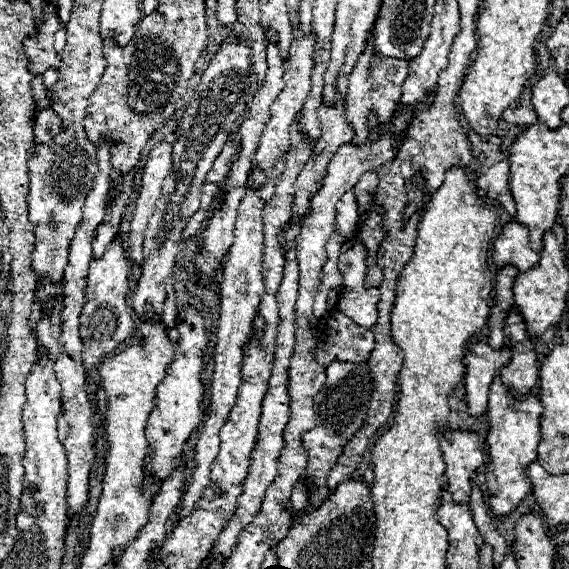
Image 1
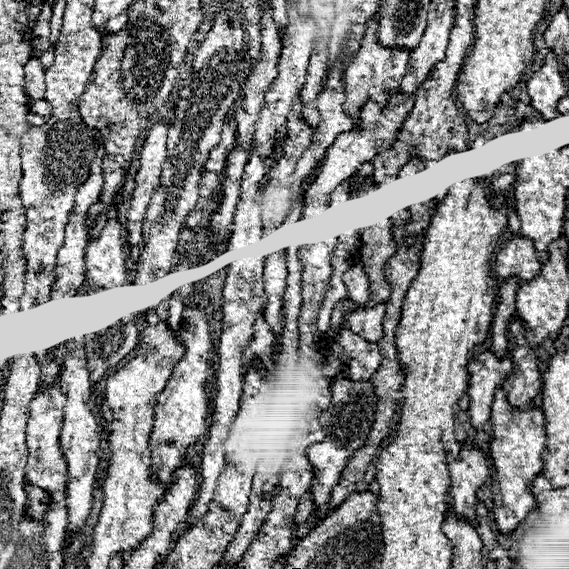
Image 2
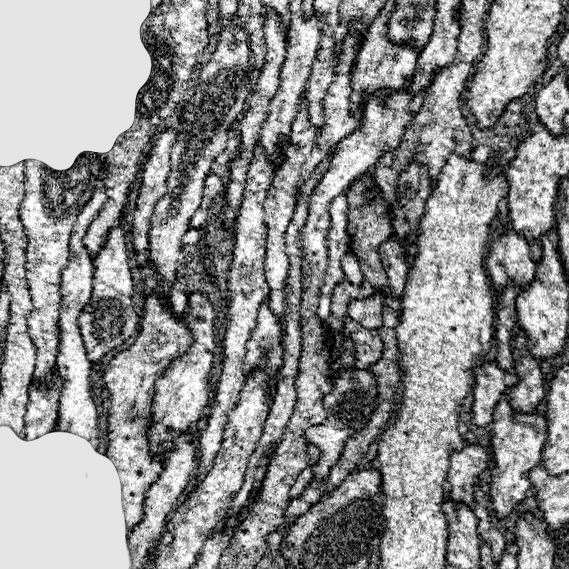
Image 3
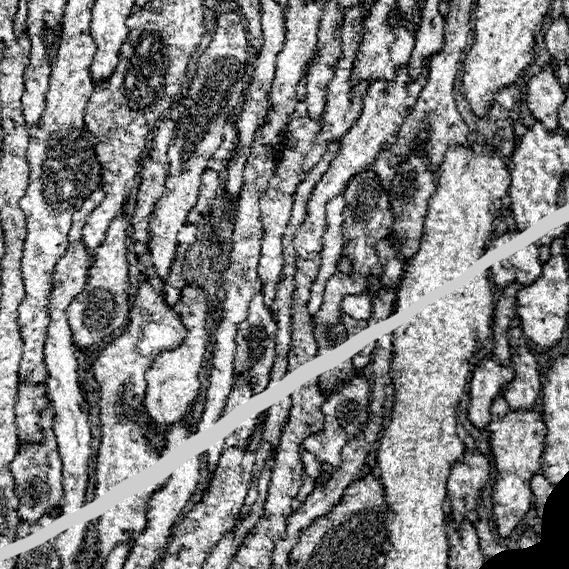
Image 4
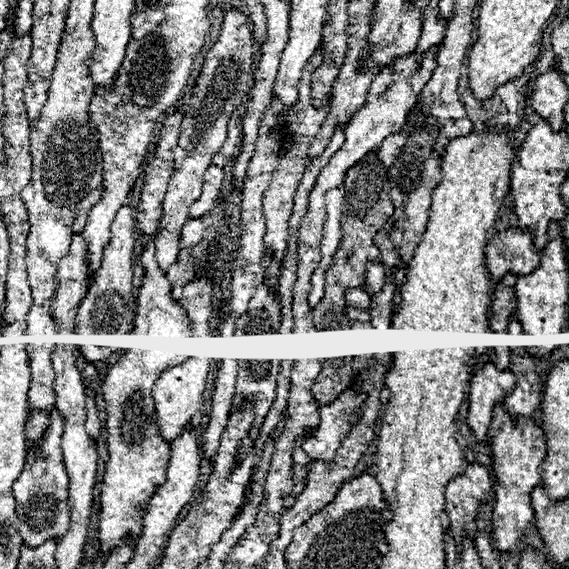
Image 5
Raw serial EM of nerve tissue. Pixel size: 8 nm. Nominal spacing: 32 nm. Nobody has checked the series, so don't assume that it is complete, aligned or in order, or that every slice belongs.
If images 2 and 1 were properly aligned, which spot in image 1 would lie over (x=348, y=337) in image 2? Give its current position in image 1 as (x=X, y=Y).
(x=342, y=321)

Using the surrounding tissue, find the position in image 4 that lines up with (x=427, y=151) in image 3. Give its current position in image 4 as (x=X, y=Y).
(x=426, y=147)

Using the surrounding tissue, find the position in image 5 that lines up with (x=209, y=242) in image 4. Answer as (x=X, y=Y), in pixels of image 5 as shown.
(x=211, y=238)

